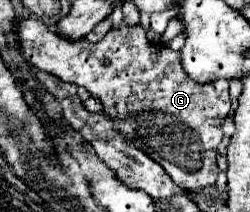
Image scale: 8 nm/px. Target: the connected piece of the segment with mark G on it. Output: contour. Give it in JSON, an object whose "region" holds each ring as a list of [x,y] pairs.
{"region":[[[22,19],[16,25],[16,37],[20,55],[32,67],[48,71],[60,77],[62,81],[82,85],[94,97],[98,97],[104,105],[104,113],[114,117],[114,125],[122,129],[136,147],[140,147],[154,161],[158,161],[178,187],[190,193],[198,193],[216,183],[216,151],[222,141],[222,121],[226,119],[232,105],[226,79],[218,79],[208,85],[192,81],[180,65],[180,51],[174,51],[166,45],[150,43],[146,31],[140,25],[128,27],[126,23],[122,23],[120,27],[112,27],[100,43],[90,43],[88,39],[68,41],[64,37],[58,37],[50,27],[46,27],[38,19]]]}

